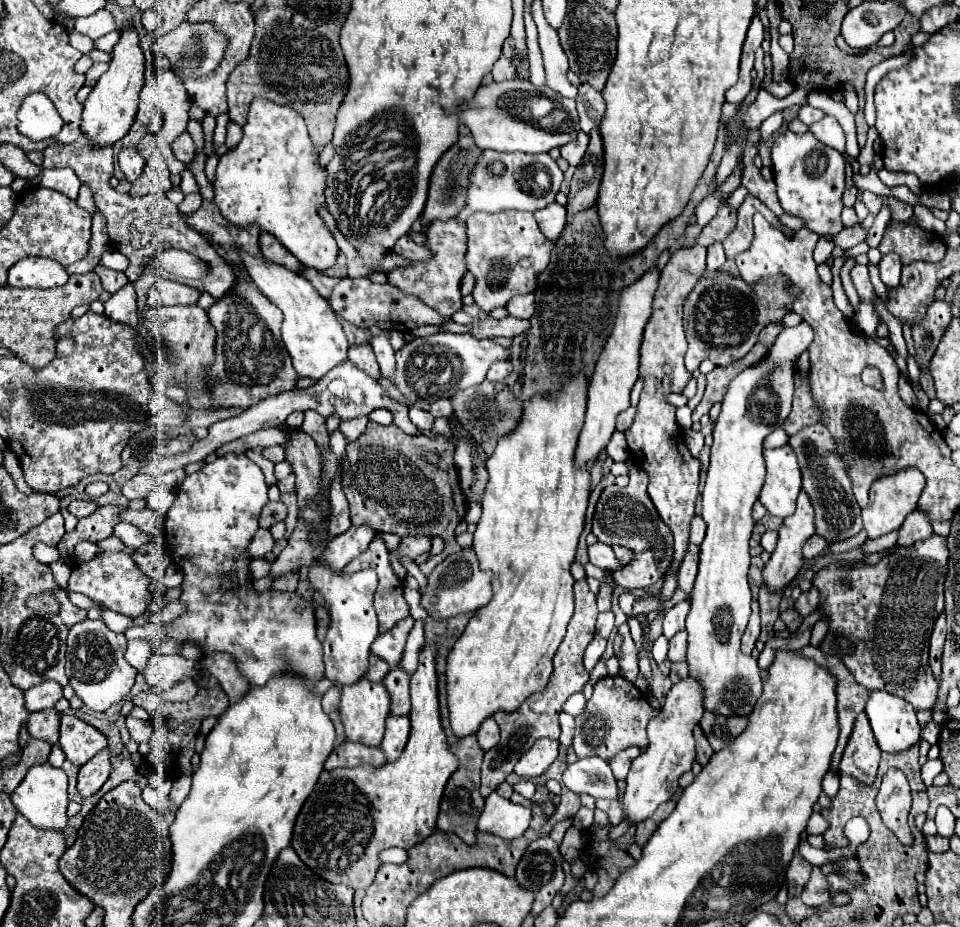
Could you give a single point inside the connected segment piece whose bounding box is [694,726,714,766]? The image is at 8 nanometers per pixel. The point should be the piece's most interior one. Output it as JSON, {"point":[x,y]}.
{"point":[703,749]}

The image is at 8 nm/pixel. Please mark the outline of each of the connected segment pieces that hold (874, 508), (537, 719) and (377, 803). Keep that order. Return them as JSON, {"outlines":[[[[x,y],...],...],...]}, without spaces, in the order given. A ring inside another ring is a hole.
{"outlines":[[[[902,468],[900,472],[896,472],[892,476],[882,476],[882,478],[874,480],[874,484],[870,486],[870,502],[862,510],[862,520],[864,520],[868,538],[878,538],[892,530],[898,530],[902,526],[904,518],[916,510],[918,498],[924,490],[924,482],[926,482],[926,478],[918,468]]],[[[580,580],[574,584],[574,600],[576,600],[576,610],[574,610],[574,616],[568,624],[568,634],[566,638],[562,640],[556,656],[554,656],[554,672],[550,676],[550,682],[548,686],[544,688],[544,692],[538,692],[538,694],[532,694],[526,704],[520,706],[518,712],[512,712],[512,714],[506,714],[506,712],[498,712],[494,716],[496,724],[500,726],[500,734],[502,734],[502,740],[498,742],[498,746],[494,746],[492,750],[486,752],[484,756],[484,762],[482,762],[482,786],[480,786],[480,794],[482,798],[486,798],[492,790],[498,788],[498,784],[502,784],[506,780],[508,774],[512,774],[514,770],[514,764],[520,760],[520,756],[524,752],[530,750],[530,746],[538,740],[538,738],[554,738],[558,740],[560,738],[560,724],[558,724],[558,714],[562,712],[562,706],[564,702],[574,694],[574,692],[580,692],[590,676],[588,676],[588,670],[584,668],[584,650],[586,646],[590,644],[590,640],[594,638],[594,624],[596,624],[596,616],[598,616],[598,610],[596,610],[596,596],[592,594],[592,590],[588,588],[586,580]]],[[[426,644],[420,652],[418,670],[410,678],[410,698],[414,702],[414,710],[410,710],[410,738],[402,752],[402,756],[380,768],[360,766],[360,768],[338,768],[332,772],[322,772],[314,792],[308,796],[296,826],[292,848],[300,856],[300,860],[322,880],[332,884],[344,884],[354,890],[368,888],[376,876],[380,866],[380,852],[392,846],[408,846],[408,850],[428,838],[436,830],[436,816],[442,800],[444,786],[452,772],[458,768],[456,756],[448,750],[448,742],[444,730],[440,726],[440,710],[438,710],[438,690],[436,690],[436,666],[434,666],[436,648]]]]}

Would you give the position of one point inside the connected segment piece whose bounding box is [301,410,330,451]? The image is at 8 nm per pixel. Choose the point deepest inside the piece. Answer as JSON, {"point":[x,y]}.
{"point":[314,424]}

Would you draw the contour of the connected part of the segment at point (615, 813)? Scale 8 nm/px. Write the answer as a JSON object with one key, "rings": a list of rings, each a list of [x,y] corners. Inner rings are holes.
{"rings":[[[598,800],[596,802],[596,808],[604,810],[608,814],[608,820],[612,826],[618,826],[622,822],[622,808],[620,808],[620,802],[612,802],[612,800]]]}

